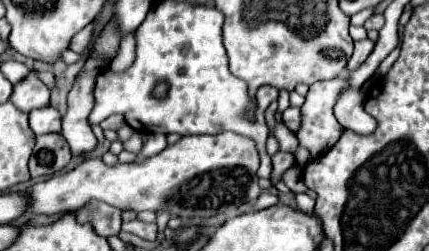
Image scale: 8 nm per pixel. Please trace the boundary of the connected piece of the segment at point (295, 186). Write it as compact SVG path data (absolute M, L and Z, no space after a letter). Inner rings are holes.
M294 164L289 170L285 170L285 172L281 174L281 182L285 182L291 192L307 192L309 188L305 186L301 172L303 172L303 168Z

